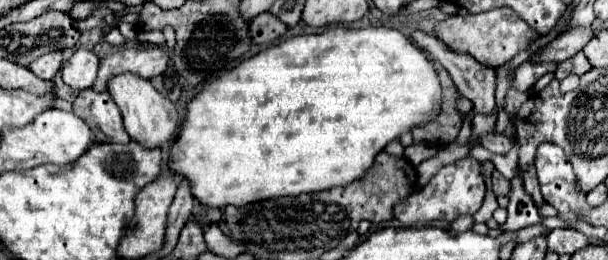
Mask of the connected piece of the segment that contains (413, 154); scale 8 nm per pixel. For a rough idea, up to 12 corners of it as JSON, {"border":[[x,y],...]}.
{"border":[[413,143],[405,149],[407,157],[415,167],[431,159],[437,153],[433,145]]}

